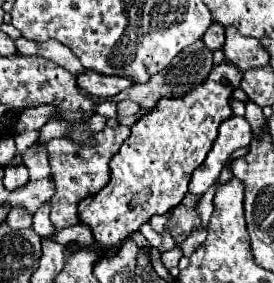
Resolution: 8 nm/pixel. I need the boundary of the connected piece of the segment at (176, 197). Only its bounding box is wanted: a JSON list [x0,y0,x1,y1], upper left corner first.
[79,64,241,256]

